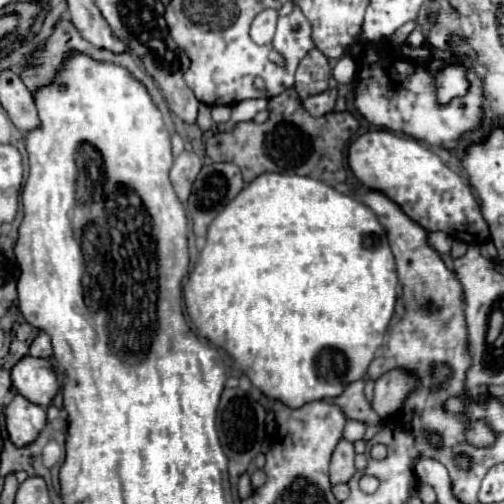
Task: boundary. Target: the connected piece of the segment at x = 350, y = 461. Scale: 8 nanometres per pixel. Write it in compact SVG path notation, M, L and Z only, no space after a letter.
M340 440L332 452L330 462L330 484L336 486L340 482L348 482L354 476L354 446L348 440Z

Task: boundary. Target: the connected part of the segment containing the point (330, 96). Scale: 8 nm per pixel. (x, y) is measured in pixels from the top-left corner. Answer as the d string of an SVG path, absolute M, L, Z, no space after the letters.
M336 88L324 90L324 92L314 94L314 96L308 96L308 98L304 100L304 108L306 108L312 116L322 116L322 114L332 112L334 102L336 102Z

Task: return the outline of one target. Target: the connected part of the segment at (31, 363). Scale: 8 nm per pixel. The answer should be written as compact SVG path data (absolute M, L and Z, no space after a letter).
M24 356L10 370L14 388L30 402L38 406L48 406L58 394L58 378L48 360Z

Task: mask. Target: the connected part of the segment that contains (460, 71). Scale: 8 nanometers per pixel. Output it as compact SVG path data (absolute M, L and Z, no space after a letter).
M452 64L444 68L444 72L436 78L438 84L438 100L442 104L450 102L456 96L466 94L468 80L466 80L466 68L462 64Z

